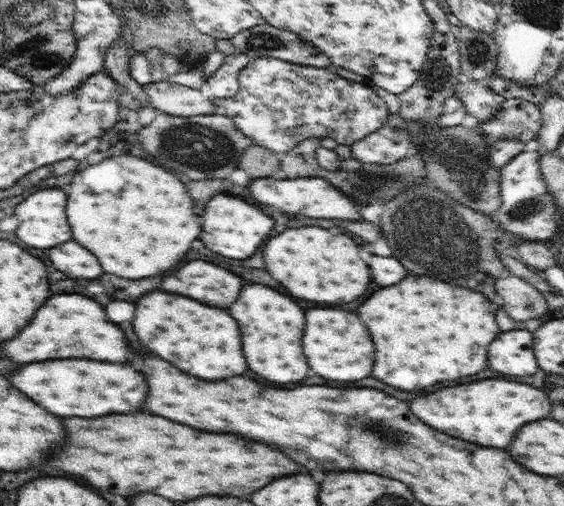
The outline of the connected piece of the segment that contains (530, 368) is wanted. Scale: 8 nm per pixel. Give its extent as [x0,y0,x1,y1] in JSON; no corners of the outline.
[490,330,539,376]

